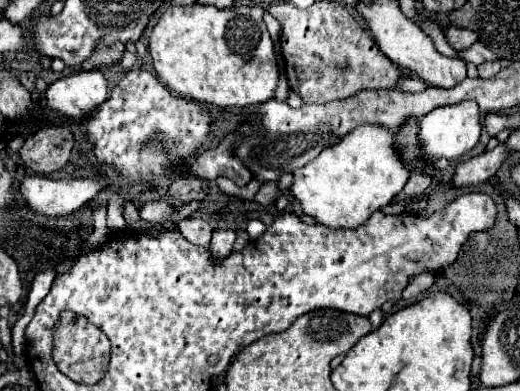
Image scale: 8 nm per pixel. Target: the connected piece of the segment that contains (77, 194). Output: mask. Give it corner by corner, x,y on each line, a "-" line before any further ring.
25,177
21,195
29,209
43,215
67,215
91,201
105,187
99,179
47,179

